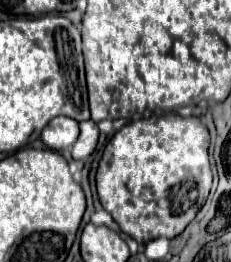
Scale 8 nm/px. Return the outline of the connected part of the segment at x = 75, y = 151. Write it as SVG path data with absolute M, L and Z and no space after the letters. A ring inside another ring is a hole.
M86 120L80 124L80 136L72 146L72 158L82 160L94 152L98 144L98 124L94 120Z

